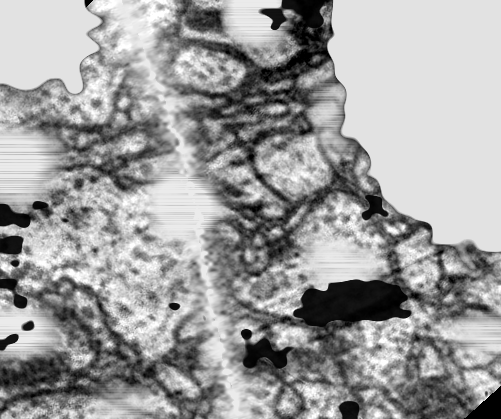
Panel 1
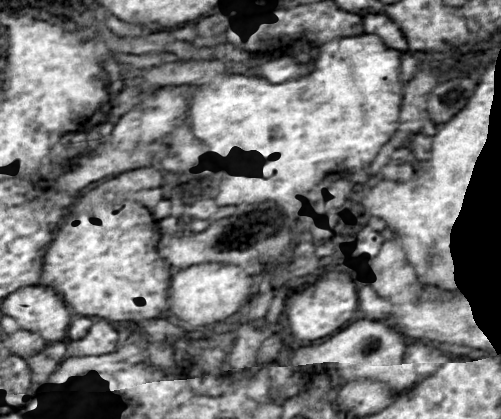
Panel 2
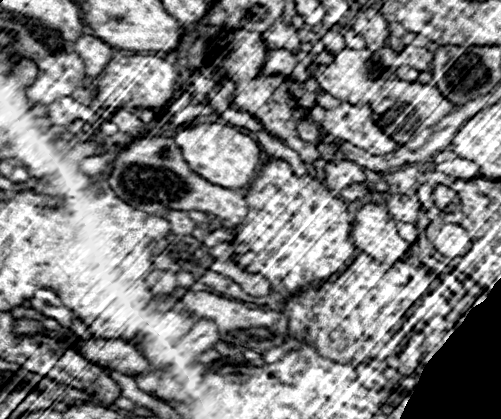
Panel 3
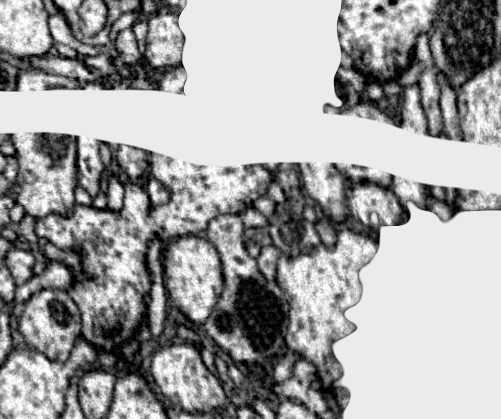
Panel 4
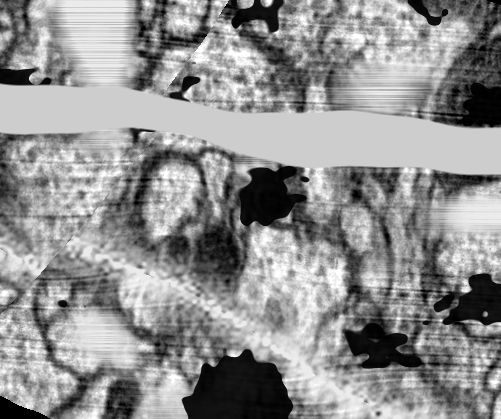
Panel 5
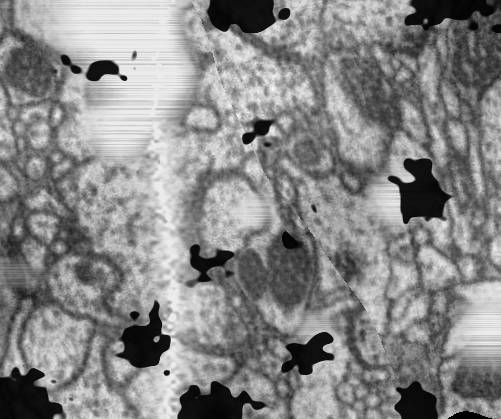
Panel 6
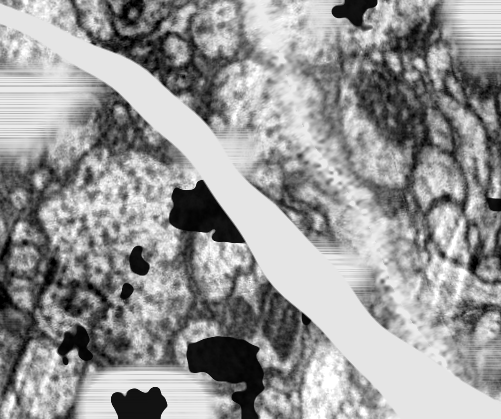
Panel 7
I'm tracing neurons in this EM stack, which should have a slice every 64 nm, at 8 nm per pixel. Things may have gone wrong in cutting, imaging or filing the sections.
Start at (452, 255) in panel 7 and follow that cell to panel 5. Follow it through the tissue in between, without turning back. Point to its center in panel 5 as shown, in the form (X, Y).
(373, 277)

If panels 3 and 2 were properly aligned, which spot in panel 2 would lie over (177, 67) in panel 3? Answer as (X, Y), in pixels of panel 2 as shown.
(296, 339)

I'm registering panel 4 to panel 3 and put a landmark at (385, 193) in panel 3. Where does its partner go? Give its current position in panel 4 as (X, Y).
(125, 63)

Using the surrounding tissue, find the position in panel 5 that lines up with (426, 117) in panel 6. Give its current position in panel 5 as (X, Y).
(395, 205)

